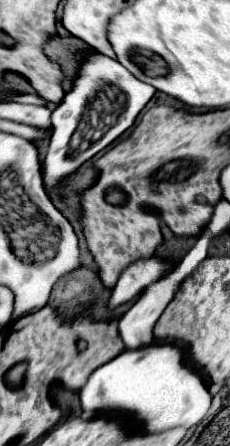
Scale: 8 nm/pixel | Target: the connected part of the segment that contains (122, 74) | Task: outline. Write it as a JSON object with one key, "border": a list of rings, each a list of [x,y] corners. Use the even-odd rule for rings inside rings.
{"border":[[[97,51],[87,53],[73,89],[65,93],[63,101],[53,109],[53,135],[49,139],[49,149],[41,161],[41,177],[45,189],[59,195],[69,175],[73,175],[85,161],[103,151],[135,123],[135,117],[147,105],[153,93],[155,89],[151,85],[135,79],[115,59],[105,57]]]}

